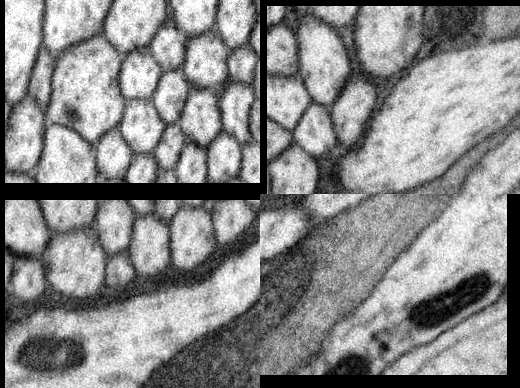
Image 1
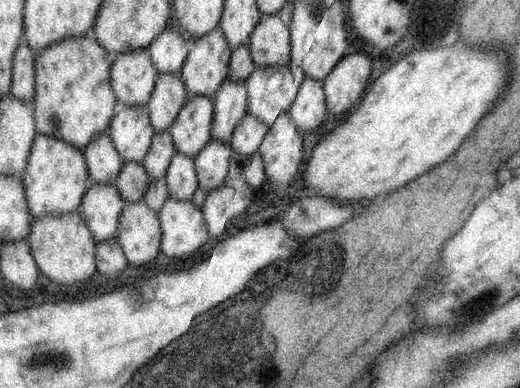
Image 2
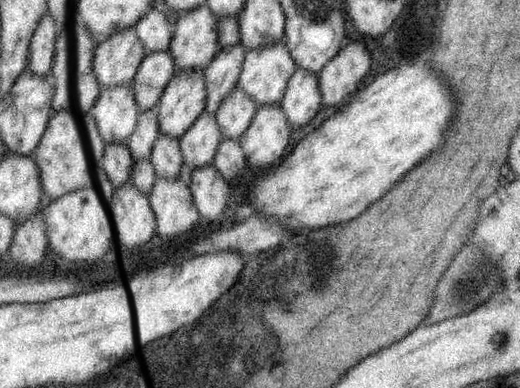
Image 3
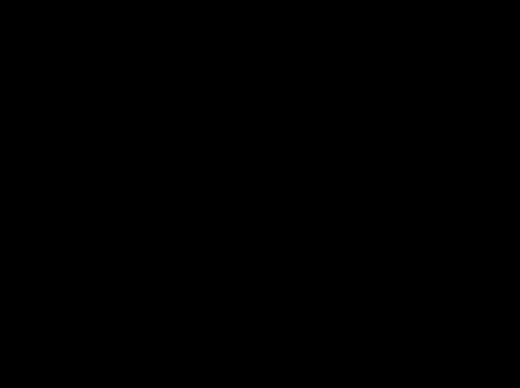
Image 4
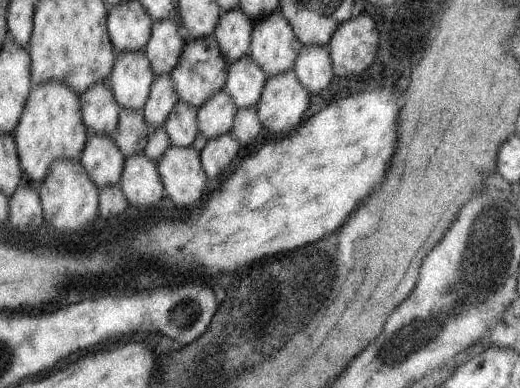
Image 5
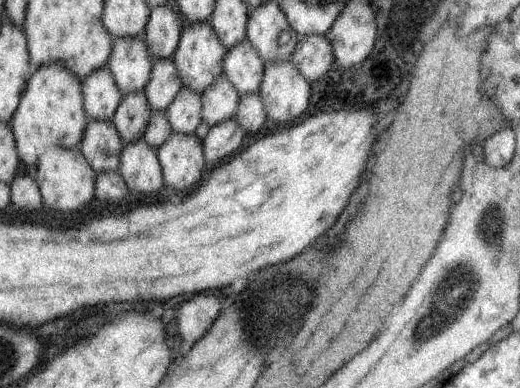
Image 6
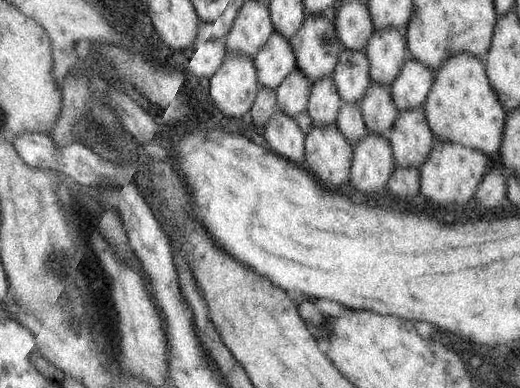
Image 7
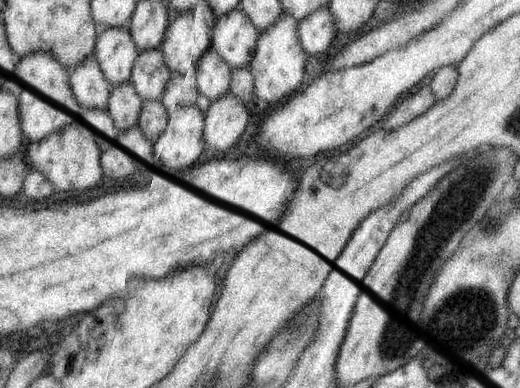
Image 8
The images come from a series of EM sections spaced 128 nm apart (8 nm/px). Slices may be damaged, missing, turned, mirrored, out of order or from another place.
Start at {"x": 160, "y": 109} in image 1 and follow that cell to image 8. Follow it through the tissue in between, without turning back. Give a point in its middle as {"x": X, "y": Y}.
{"x": 148, "y": 25}

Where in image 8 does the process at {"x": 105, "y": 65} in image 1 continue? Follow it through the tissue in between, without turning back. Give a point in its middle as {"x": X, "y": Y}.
{"x": 46, "y": 11}

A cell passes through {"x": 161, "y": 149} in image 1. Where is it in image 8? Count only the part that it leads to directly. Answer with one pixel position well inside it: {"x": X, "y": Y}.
{"x": 149, "y": 75}

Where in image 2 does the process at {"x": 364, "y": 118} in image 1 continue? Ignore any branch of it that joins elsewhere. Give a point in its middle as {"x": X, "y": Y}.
{"x": 343, "y": 86}

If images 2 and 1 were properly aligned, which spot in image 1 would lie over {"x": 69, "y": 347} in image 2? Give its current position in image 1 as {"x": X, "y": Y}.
{"x": 63, "y": 347}

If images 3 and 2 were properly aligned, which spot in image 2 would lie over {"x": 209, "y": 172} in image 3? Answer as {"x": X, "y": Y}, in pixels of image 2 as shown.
{"x": 220, "y": 179}

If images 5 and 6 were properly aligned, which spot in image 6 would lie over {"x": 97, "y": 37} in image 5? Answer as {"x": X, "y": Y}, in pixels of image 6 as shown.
{"x": 97, "y": 37}

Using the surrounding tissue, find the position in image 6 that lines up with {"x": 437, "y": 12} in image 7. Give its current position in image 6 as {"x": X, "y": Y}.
{"x": 77, "y": 5}

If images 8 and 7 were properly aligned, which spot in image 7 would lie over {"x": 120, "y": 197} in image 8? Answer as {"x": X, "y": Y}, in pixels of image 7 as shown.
{"x": 400, "y": 208}

